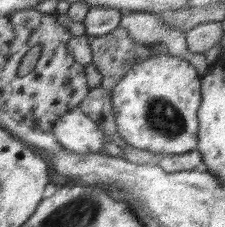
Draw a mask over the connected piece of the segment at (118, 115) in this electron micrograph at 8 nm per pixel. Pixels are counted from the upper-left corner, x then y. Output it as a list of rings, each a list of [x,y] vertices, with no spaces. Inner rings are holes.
[[[166,52],[136,64],[111,92],[112,113],[120,138],[136,149],[151,151],[160,157],[185,154],[196,149],[199,131],[197,111],[201,102],[200,80],[201,76],[190,63]]]

